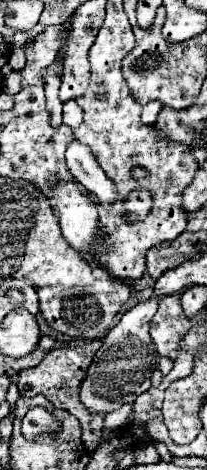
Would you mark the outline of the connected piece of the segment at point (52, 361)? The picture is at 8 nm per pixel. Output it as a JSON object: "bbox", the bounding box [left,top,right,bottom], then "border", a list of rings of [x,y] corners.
{"bbox":[18,339,104,449],"border":[[[94,339],[94,341],[82,341],[76,347],[56,347],[52,351],[46,353],[46,357],[40,361],[40,365],[32,367],[32,369],[24,369],[18,373],[18,389],[20,395],[24,397],[34,397],[38,393],[46,395],[54,407],[66,409],[70,413],[76,415],[76,419],[80,419],[82,425],[82,441],[86,445],[86,449],[94,449],[98,445],[100,439],[100,431],[102,431],[102,421],[104,415],[92,415],[86,411],[86,407],[80,403],[78,397],[78,383],[84,379],[84,373],[90,365],[90,361],[94,359],[94,353],[102,347],[102,339]]]}

